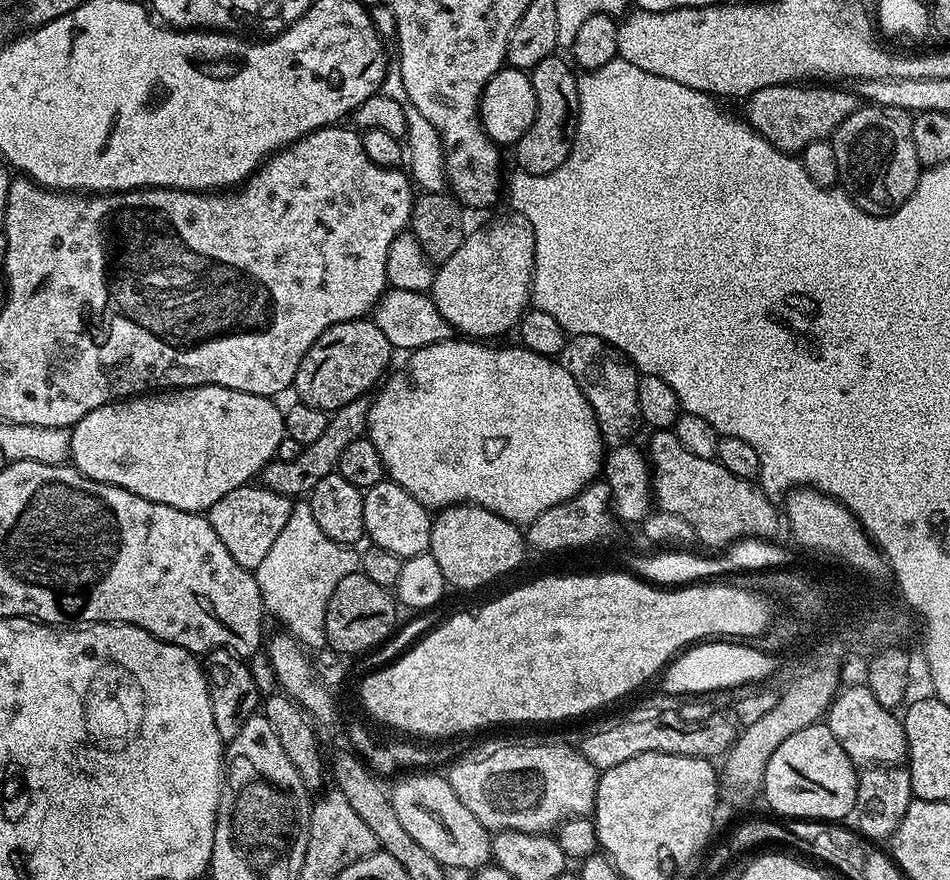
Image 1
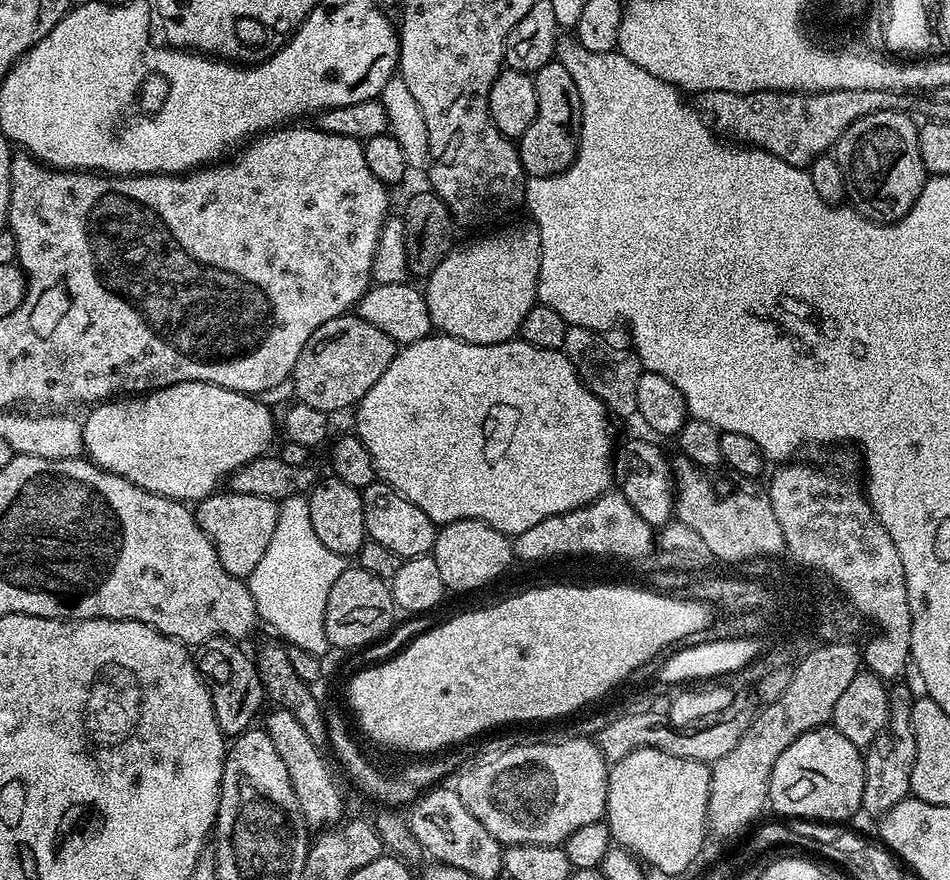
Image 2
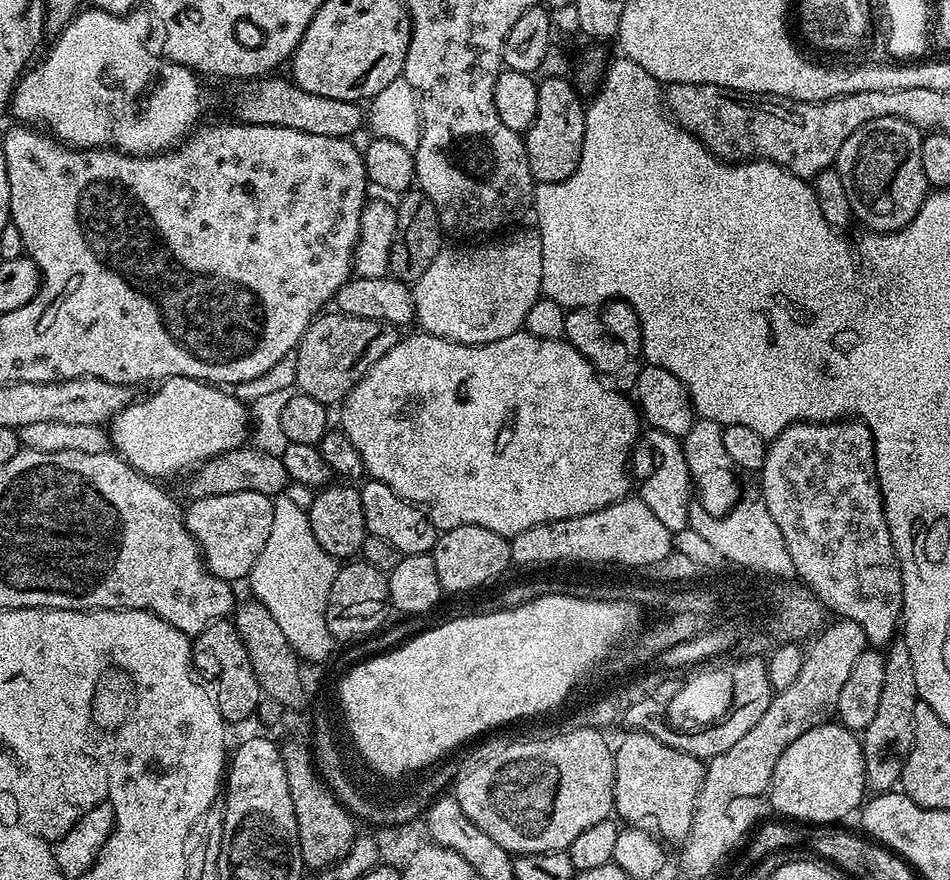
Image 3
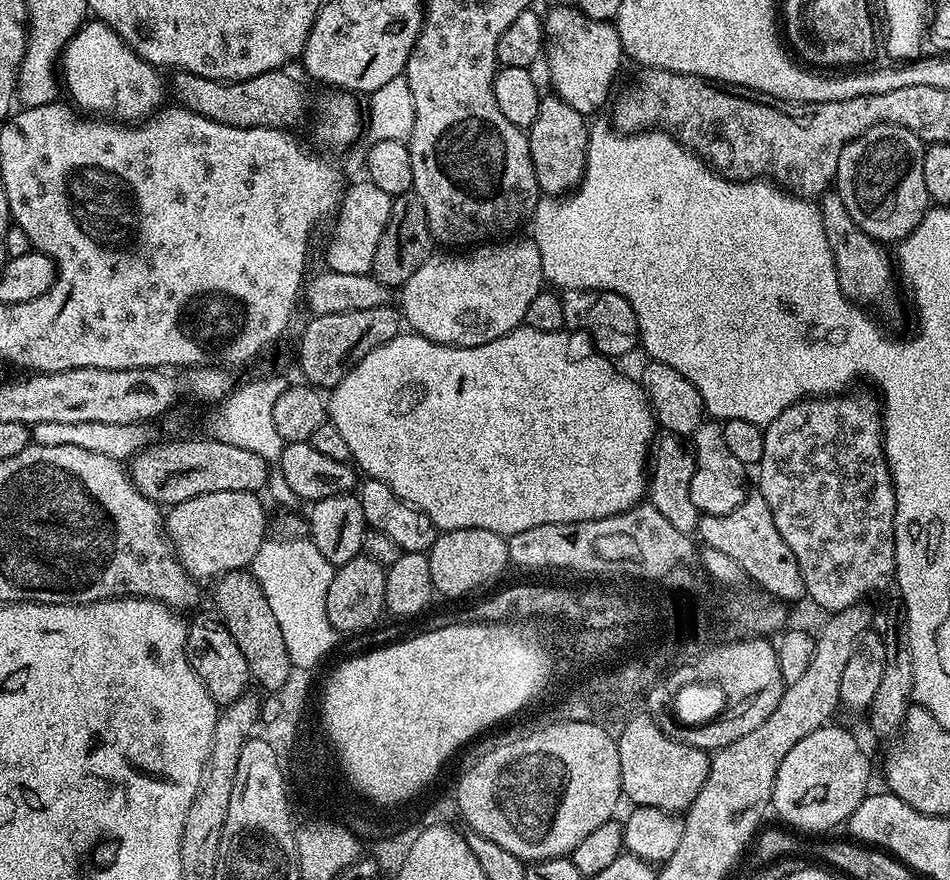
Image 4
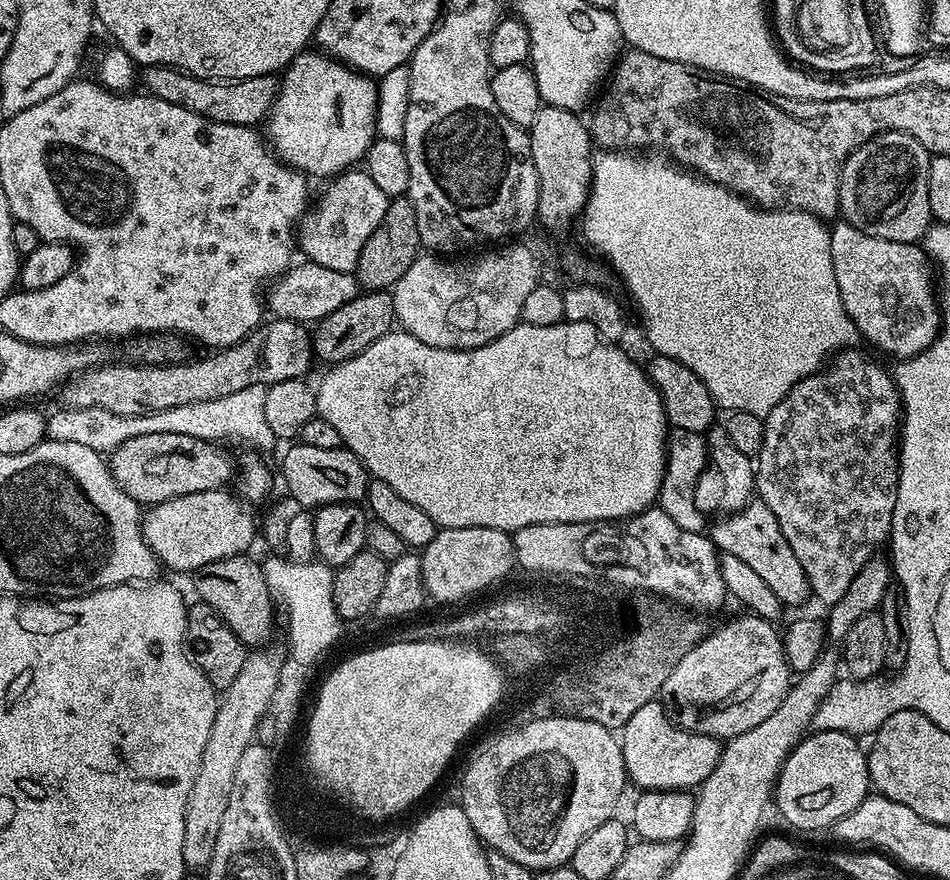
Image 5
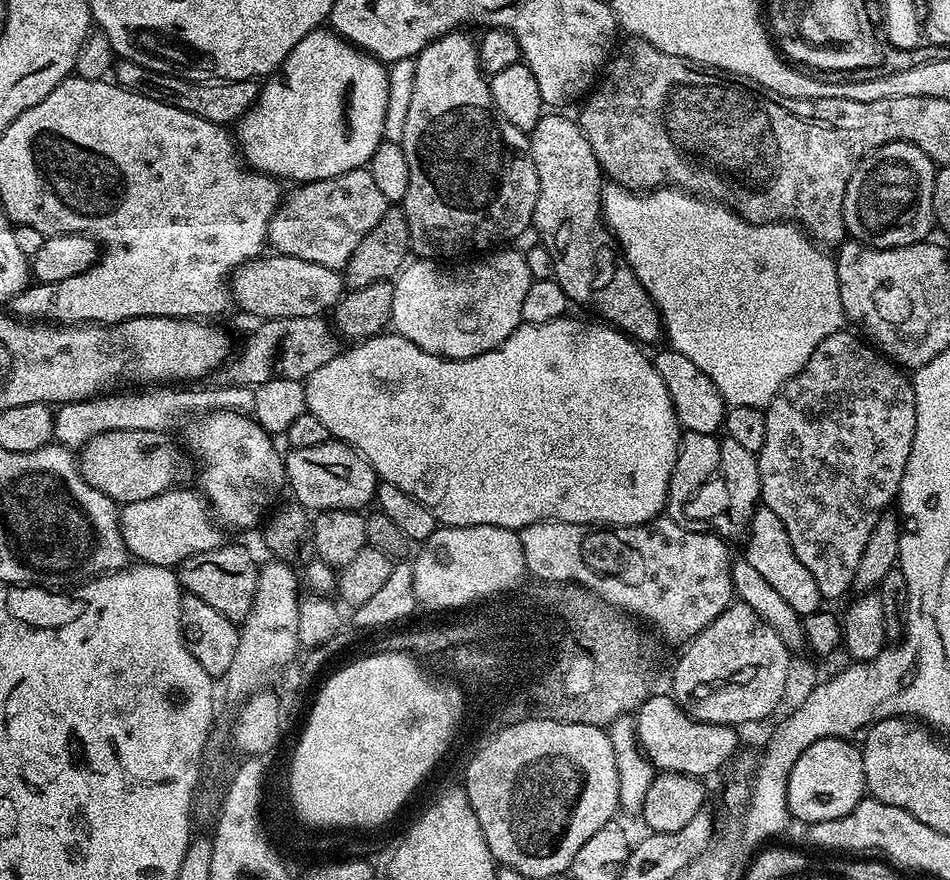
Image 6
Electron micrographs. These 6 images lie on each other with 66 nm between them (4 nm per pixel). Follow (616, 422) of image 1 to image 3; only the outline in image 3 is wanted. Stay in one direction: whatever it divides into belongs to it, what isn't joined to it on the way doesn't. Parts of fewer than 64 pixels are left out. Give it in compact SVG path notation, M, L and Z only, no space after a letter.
M609 300L599 310L574 308L565 311L563 339L573 344L592 363L597 373L607 378L613 385L624 390L631 389L635 385L642 367L640 319L628 301Z

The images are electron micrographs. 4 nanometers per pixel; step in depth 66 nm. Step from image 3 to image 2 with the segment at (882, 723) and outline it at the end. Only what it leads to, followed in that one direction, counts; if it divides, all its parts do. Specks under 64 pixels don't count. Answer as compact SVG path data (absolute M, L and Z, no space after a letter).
M896 682L891 685L888 694L888 726L887 735L892 735L892 740L881 738L869 744L863 753L864 758L864 785L862 786L861 809L866 813L869 812L873 818L879 818L885 812L890 811L898 802L902 802L909 795L912 787L912 767L916 757L916 743L912 733L912 702L914 693L904 685L904 682Z

